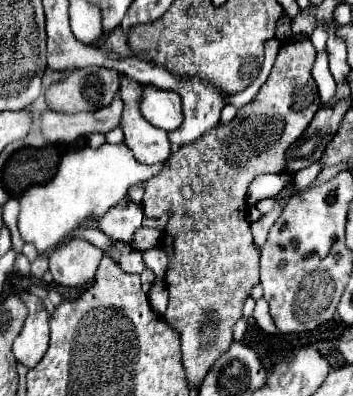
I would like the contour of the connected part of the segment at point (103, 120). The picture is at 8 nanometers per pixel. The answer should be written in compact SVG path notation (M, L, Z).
M119 96L101 110L95 112L77 112L63 114L47 110L39 116L41 134L47 142L75 142L81 136L89 136L93 132L109 132L119 126L123 112L123 100Z

